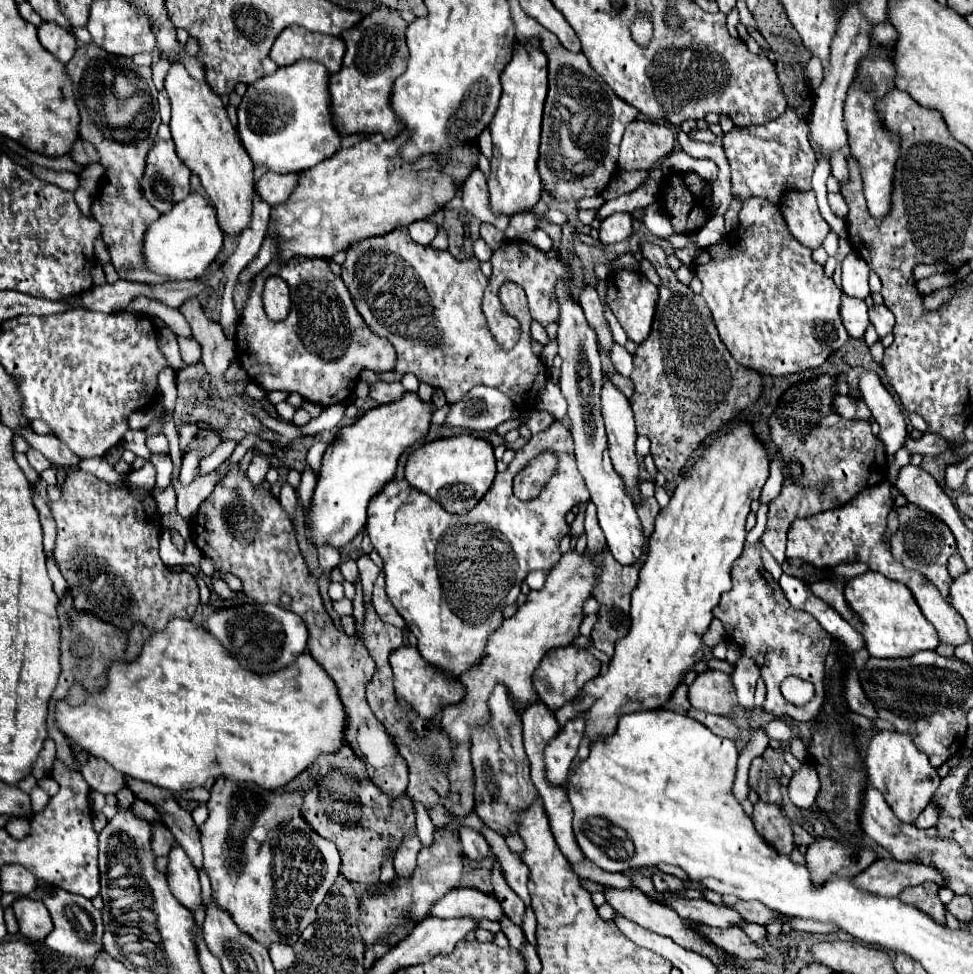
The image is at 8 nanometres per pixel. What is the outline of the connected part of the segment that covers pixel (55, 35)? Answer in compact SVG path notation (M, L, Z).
M43 22L39 26L39 42L47 52L51 52L63 64L67 64L77 50L77 40L73 32L63 30L55 22Z

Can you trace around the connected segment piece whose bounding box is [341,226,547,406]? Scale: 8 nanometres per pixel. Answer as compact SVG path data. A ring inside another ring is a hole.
M403 226L385 236L375 236L353 244L347 250L347 260L343 264L341 278L351 292L357 312L363 316L371 332L381 338L387 338L397 352L397 362L391 372L363 370L359 374L359 378L367 380L369 384L377 380L389 380L389 382L401 380L403 374L411 372L421 382L427 382L433 388L441 388L449 404L455 404L457 400L461 400L463 394L467 394L473 386L483 384L483 386L501 390L505 396L513 400L519 396L515 402L521 406L525 406L521 402L523 398L527 398L525 402L529 404L535 402L537 394L543 390L543 384L547 384L547 366L531 350L531 334L529 334L531 314L527 308L527 298L523 288L515 282L503 282L503 286L499 288L499 298L503 306L507 306L509 316L517 318L521 324L519 342L511 350L503 350L495 340L495 336L491 334L491 330L487 328L487 318L483 316L481 302L483 302L483 290L489 284L489 278L481 272L479 260L475 256L469 260L457 260L447 250L421 246L409 238L407 228Z

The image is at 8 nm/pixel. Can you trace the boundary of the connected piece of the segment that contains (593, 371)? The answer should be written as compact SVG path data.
M559 280L555 286L557 304L559 304L559 330L557 330L557 342L559 342L559 356L563 358L561 366L561 390L563 396L569 402L569 418L571 418L571 434L575 440L575 458L579 472L583 474L587 488L593 488L593 504L597 506L597 518L599 526L607 538L607 548L613 554L613 558L619 564L633 564L641 556L643 530L641 520L637 518L635 504L623 484L623 478L613 470L609 452L607 452L607 436L603 428L603 418L599 412L599 392L601 392L601 378L603 378L603 366L601 366L601 354L597 348L595 332L587 324L585 314L577 300L571 296L565 280Z

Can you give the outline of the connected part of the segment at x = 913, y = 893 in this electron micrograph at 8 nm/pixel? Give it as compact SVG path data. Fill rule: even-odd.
M933 882L927 884L919 884L919 886L911 886L905 888L899 898L911 906L917 906L919 910L927 912L931 918L935 918L937 922L945 922L945 906L941 904L939 896L937 896L939 886Z

